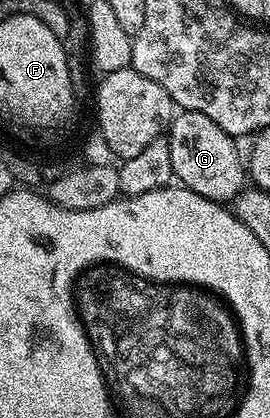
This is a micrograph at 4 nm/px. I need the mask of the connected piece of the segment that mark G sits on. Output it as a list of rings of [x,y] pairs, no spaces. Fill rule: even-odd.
[[[176,111],[171,117],[171,123],[165,133],[169,142],[169,155],[173,157],[173,174],[175,180],[182,187],[189,189],[193,194],[201,194],[201,198],[212,200],[214,204],[226,205],[239,197],[249,180],[249,173],[245,167],[244,157],[239,157],[239,148],[236,137],[225,134],[213,118],[205,118],[205,114],[196,112]]]

